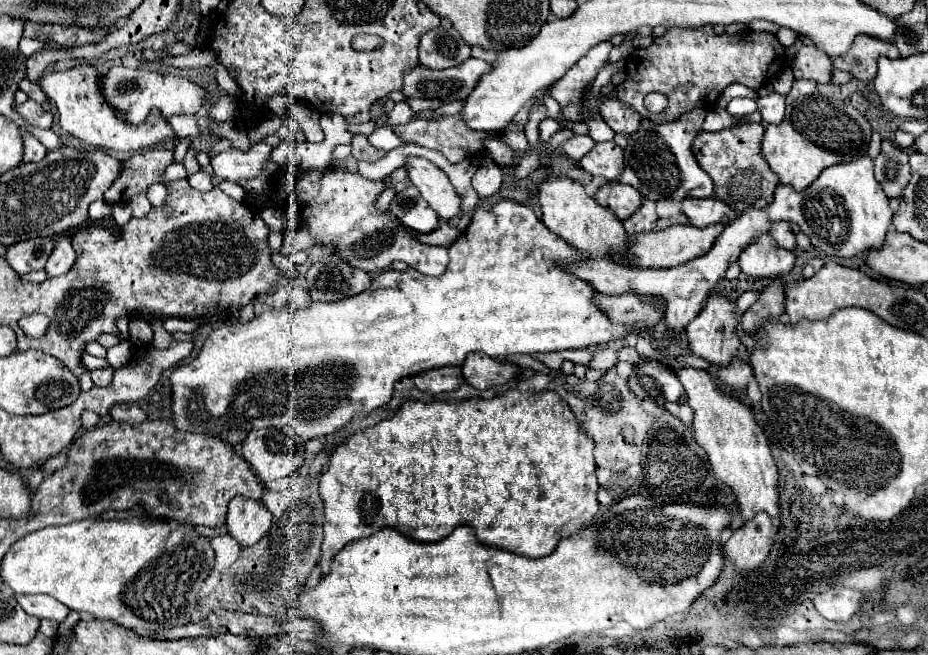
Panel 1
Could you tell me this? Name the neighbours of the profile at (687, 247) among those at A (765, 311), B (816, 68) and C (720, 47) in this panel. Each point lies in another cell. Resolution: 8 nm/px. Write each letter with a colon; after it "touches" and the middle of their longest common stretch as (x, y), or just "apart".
A: apart
B: apart
C: apart

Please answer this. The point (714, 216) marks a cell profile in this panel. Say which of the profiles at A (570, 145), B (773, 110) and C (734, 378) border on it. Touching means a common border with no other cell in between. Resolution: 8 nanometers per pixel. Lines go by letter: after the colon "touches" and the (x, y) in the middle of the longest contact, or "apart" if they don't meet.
A: apart
B: apart
C: apart

